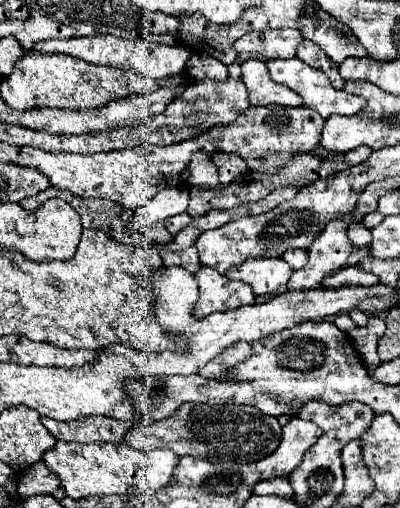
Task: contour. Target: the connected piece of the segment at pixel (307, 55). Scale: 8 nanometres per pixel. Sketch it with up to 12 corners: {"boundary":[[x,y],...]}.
{"boundary":[[302,40],[296,54],[322,70],[336,90],[344,88],[338,64],[326,58],[314,42]]}

